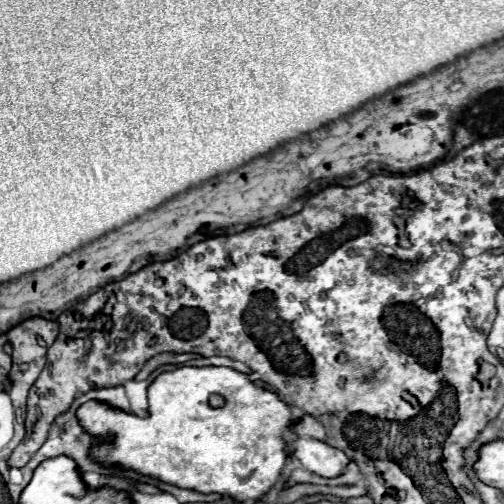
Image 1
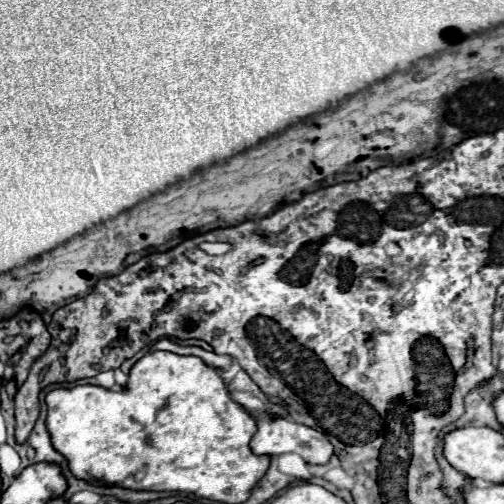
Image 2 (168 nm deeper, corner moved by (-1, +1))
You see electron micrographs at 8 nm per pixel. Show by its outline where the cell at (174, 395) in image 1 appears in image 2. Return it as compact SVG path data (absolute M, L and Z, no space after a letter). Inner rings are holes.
M153 351L131 367L127 385L121 391L97 385L61 387L49 391L45 403L45 427L53 447L67 459L71 473L87 483L105 483L135 491L185 491L203 499L243 503L269 467L269 457L255 455L249 447L257 423L227 395L227 385L221 381L217 369L211 369L199 357Z

